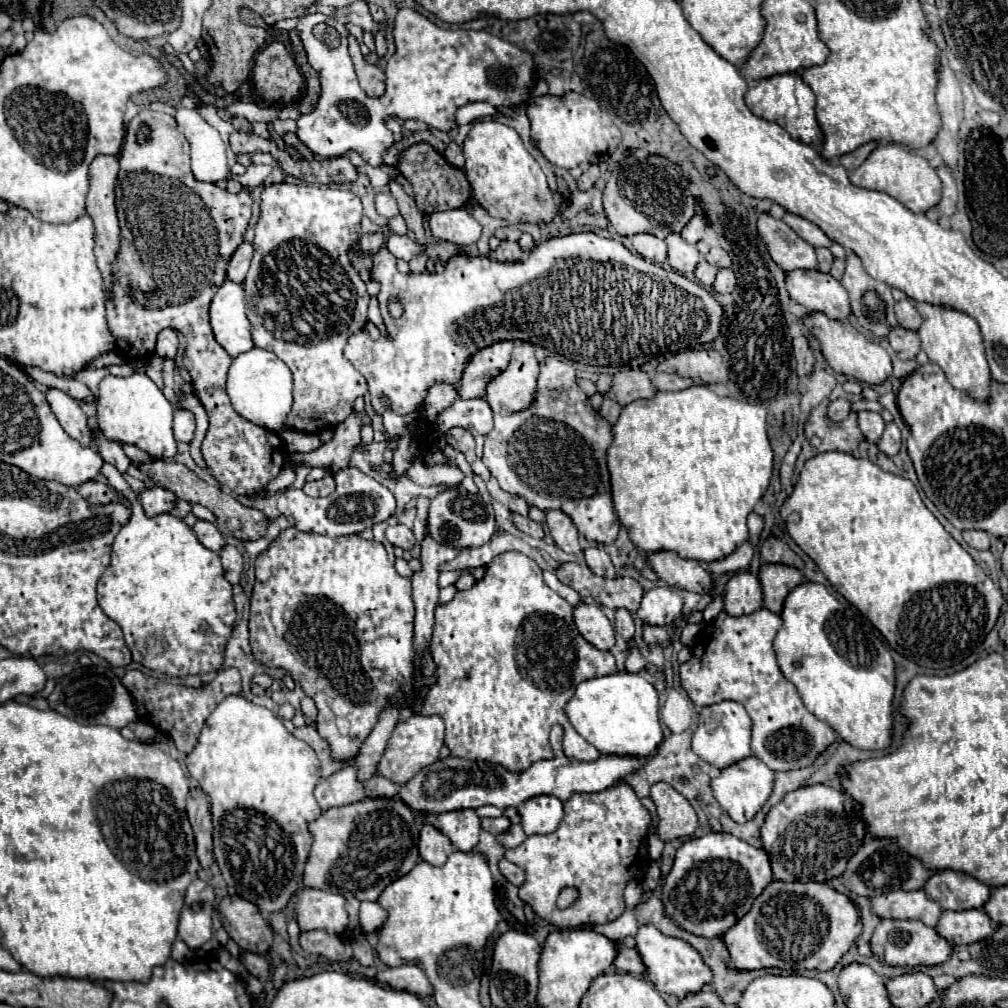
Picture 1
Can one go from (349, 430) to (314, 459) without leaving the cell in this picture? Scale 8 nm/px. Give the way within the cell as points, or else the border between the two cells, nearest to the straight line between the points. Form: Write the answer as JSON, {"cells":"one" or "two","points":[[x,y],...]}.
{"cells":"one","points":[[330,450]]}

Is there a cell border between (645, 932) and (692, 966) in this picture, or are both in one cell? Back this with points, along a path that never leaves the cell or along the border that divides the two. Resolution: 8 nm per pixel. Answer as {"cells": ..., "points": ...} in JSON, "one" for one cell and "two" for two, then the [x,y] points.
{"cells":"one","points":[[668,960],[686,968]]}

